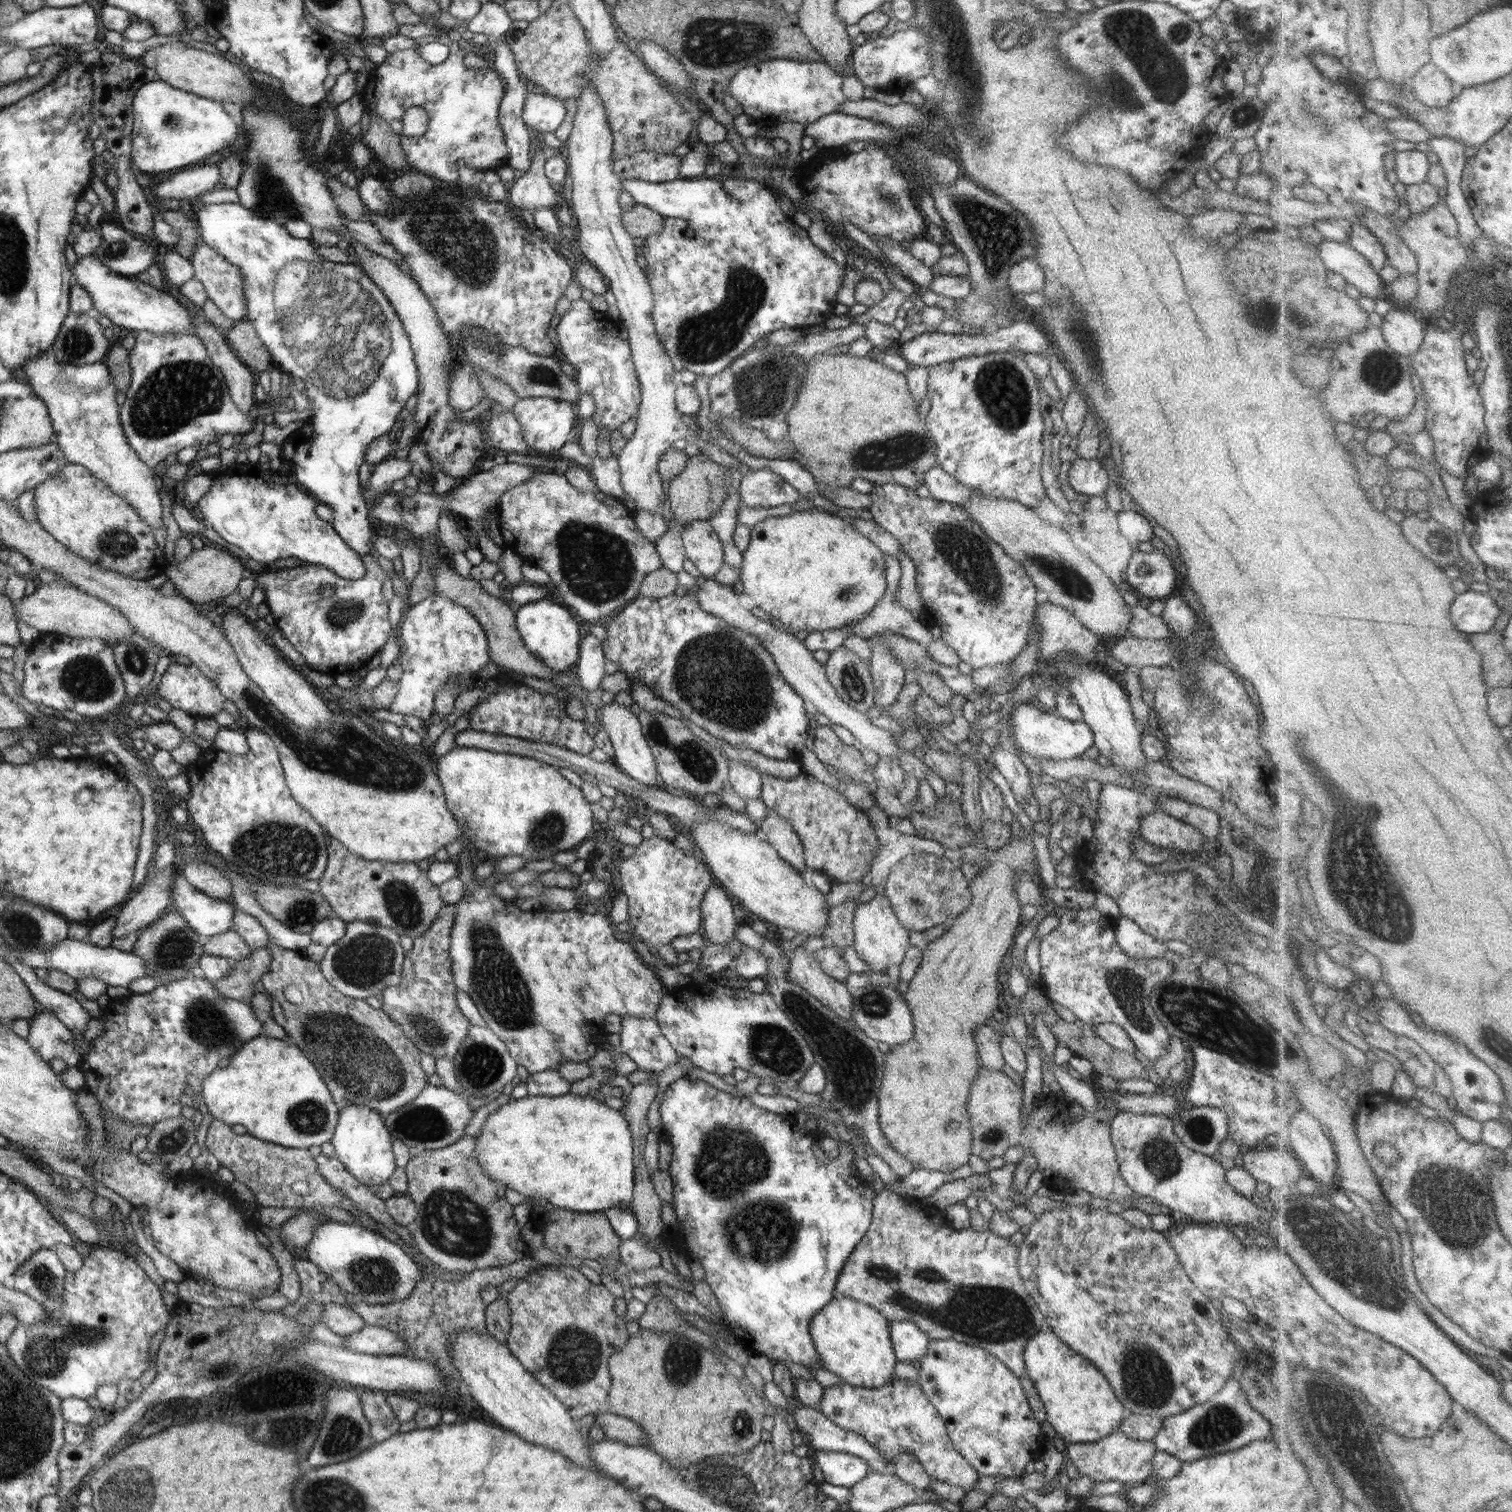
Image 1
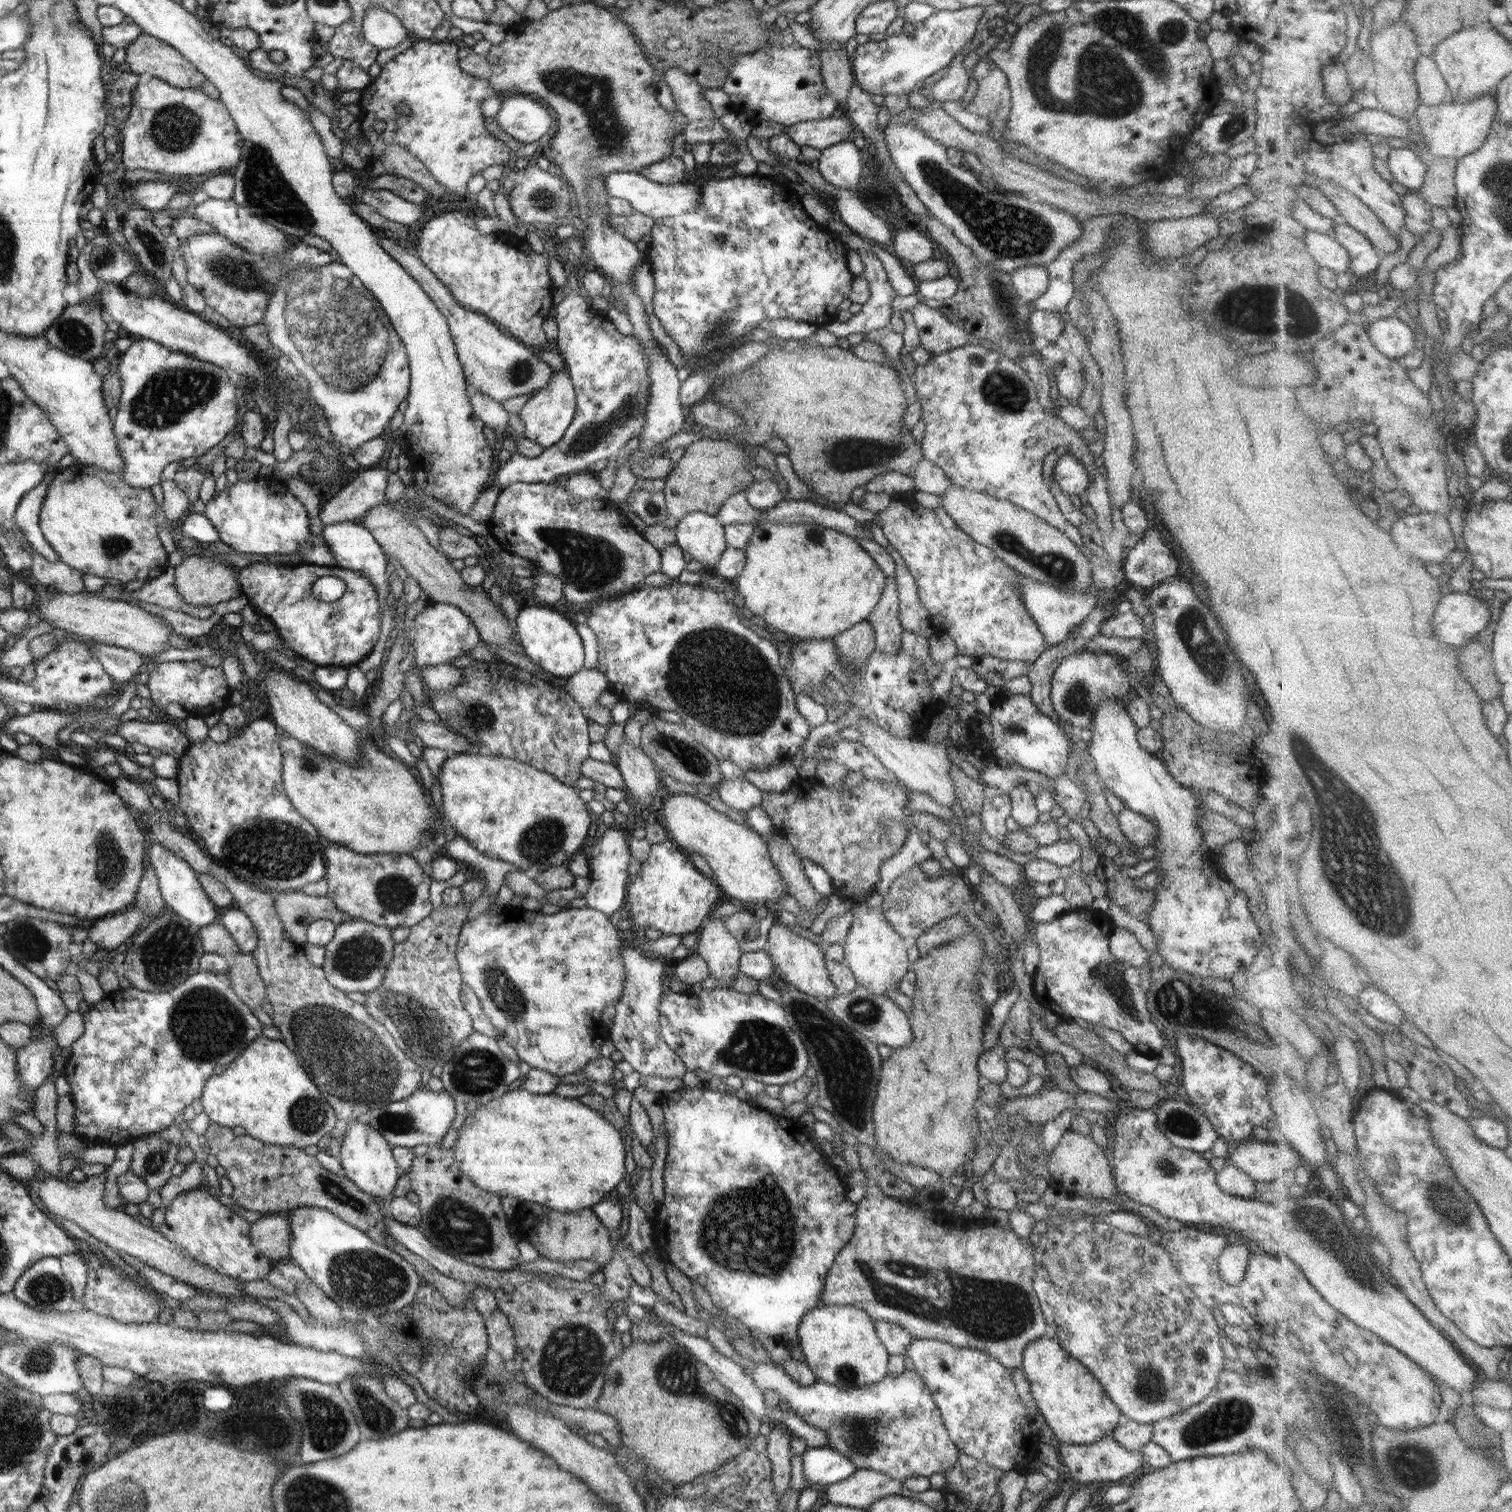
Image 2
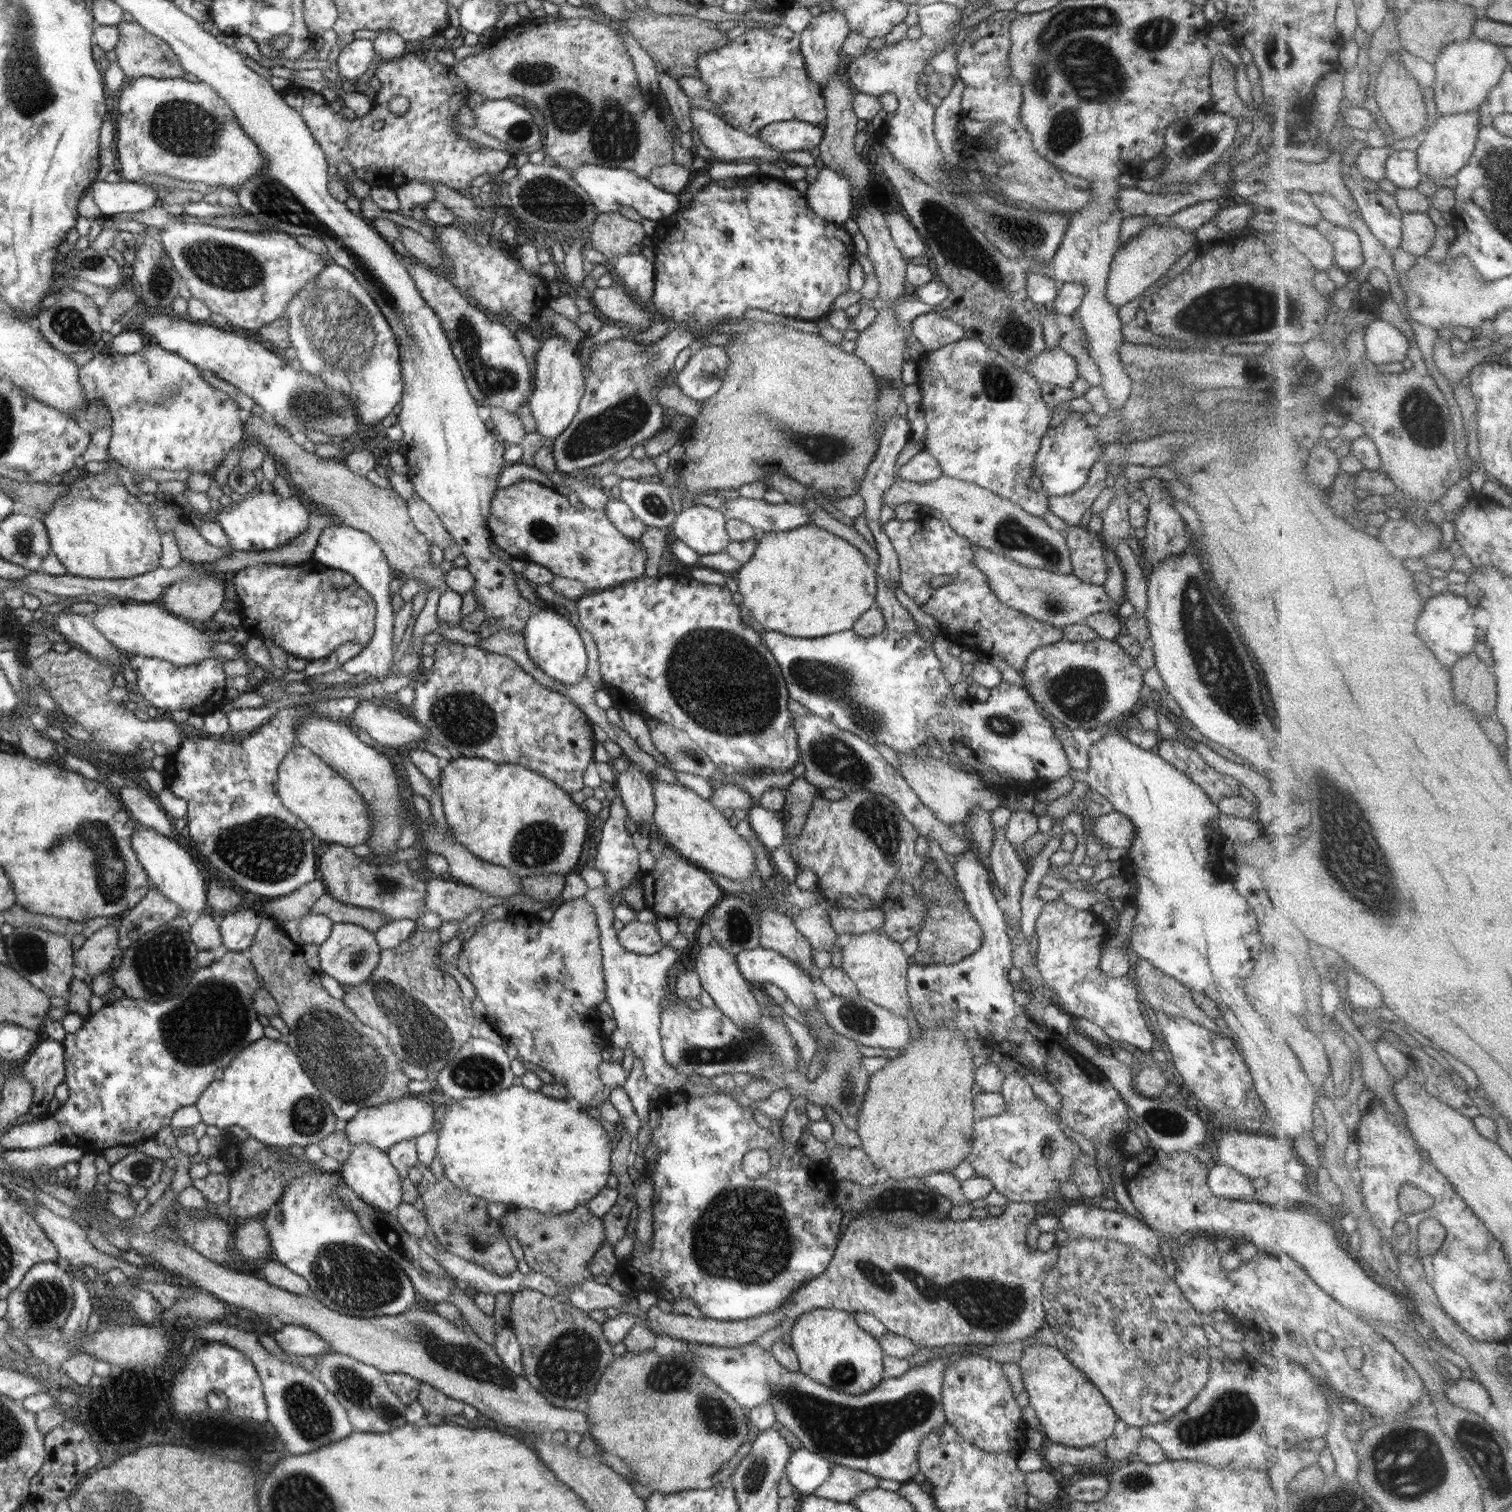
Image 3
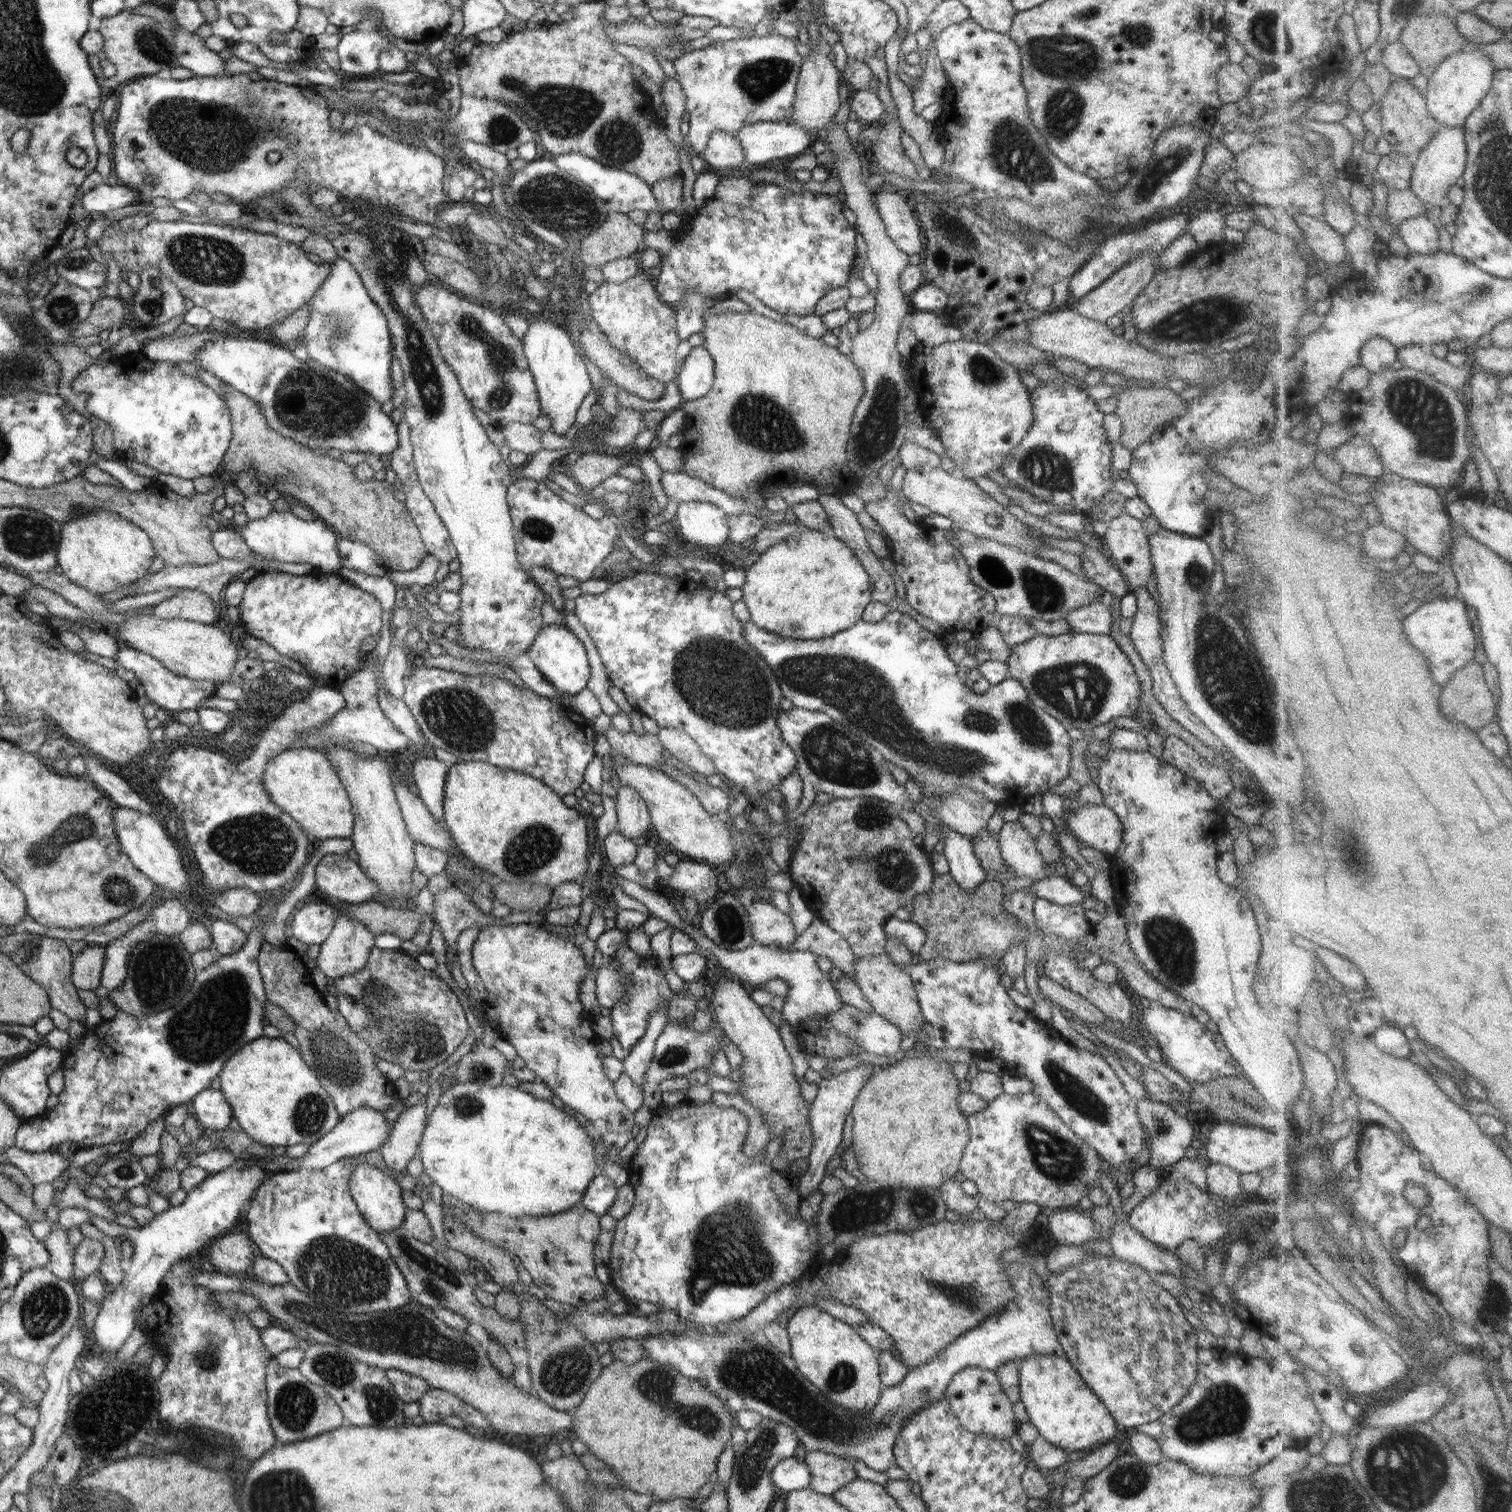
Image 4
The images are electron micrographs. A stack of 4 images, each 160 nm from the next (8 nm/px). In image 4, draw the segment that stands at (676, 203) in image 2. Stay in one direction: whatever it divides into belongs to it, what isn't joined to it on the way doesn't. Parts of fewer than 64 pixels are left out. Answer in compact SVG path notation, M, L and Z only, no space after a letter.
M566 153L550 157L558 168L575 176L590 187L592 192L606 203L610 212L628 214L632 210L643 210L648 214L650 211L664 213L664 210L659 210L658 201L655 199L651 187L643 182L641 178L630 174L630 172L604 166L597 160L580 153Z

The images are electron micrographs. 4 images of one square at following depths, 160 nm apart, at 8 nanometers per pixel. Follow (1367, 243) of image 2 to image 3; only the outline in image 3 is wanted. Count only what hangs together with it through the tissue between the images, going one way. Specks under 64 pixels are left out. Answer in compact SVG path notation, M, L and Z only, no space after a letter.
M1326 218L1315 224L1318 230L1336 247L1336 265L1346 273L1353 273L1366 262L1361 234L1353 228L1344 228Z

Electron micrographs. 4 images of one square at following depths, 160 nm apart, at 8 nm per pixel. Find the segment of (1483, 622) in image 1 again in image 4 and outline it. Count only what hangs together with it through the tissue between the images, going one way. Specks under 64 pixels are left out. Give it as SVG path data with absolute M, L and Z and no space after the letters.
M1438 596L1428 599L1404 620L1404 626L1412 644L1420 648L1422 654L1431 662L1434 680L1444 688L1476 658L1476 630L1468 614L1468 603L1460 597L1447 599L1445 596Z

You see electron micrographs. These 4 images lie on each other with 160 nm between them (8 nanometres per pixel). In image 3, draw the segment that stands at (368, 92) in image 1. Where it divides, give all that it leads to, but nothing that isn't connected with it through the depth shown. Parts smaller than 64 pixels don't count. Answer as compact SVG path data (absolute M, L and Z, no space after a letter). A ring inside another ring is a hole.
M411 47L397 59L379 62L375 75L382 88L376 92L372 110L353 120L340 114L336 116L330 108L331 104L320 93L291 83L278 83L282 99L308 123L331 166L336 166L342 160L347 162L353 168L354 178L364 180L371 187L397 189L409 181L423 179L457 191L470 187L477 176L500 173L512 165L513 153L478 146L470 139L461 138L450 127L451 120L457 121L456 112L467 105L469 98L468 86L451 66L438 62L427 52ZM421 55L426 56L424 61L420 59ZM394 97L408 99L408 112L401 116L390 112L388 102ZM376 120L385 122L380 130L372 127Z

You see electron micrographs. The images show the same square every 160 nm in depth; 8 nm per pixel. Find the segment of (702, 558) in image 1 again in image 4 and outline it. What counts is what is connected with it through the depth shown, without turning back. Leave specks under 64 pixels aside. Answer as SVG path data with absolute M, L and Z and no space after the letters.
M710 502L680 503L675 510L673 533L694 546L722 546L730 541L728 515Z

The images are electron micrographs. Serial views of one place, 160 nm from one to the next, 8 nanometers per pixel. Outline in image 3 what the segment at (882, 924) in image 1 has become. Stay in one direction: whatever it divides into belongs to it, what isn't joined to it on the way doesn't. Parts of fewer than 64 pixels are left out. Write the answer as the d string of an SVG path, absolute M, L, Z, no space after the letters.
M879 930L853 935L843 942L841 969L854 982L862 997L906 1018L911 1007L907 994L908 958L900 943L894 942Z

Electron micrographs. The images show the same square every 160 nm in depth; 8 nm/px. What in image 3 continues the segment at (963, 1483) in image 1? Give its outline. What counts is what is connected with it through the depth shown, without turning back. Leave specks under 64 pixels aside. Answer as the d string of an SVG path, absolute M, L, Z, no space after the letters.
M755 1342L739 1347L700 1345L693 1356L688 1357L692 1357L704 1376L737 1401L742 1409L749 1412L752 1408L770 1404L774 1408L776 1421L796 1435L796 1439L800 1440L801 1446L808 1452L815 1450L816 1454L834 1465L860 1470L879 1478L900 1483L912 1482L913 1476L920 1473L917 1451L919 1444L930 1432L947 1423L942 1408L942 1383L945 1380L943 1370L947 1364L943 1358L910 1367L902 1376L883 1379L876 1389L852 1396L831 1390L800 1371L791 1371L774 1358L770 1349L764 1349Z

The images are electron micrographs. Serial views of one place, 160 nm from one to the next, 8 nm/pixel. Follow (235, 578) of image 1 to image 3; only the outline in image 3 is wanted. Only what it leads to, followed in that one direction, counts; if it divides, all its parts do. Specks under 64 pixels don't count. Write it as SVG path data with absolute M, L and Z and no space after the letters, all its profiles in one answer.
M218 577L178 581L168 587L162 596L162 606L170 614L201 625L212 618L225 602L224 584Z

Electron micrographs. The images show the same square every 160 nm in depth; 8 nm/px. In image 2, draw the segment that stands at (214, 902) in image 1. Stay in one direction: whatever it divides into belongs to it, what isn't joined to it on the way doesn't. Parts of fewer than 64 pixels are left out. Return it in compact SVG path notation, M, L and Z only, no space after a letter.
M154 843L149 848L150 866L158 877L159 889L168 911L186 918L191 924L198 928L212 925L212 922L219 921L217 906L209 896L202 890L202 882L199 873L193 869L189 862L186 862L178 854L166 848L162 843Z

